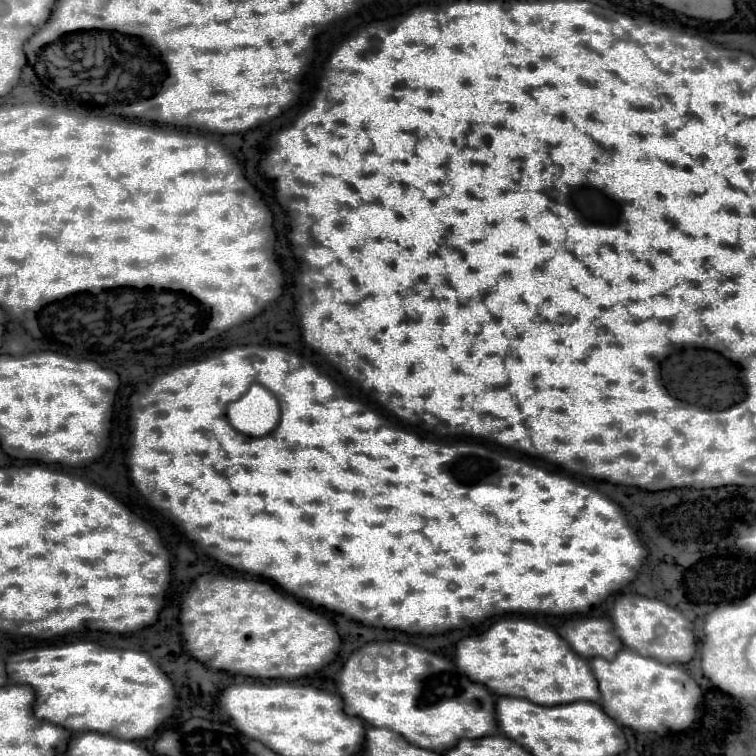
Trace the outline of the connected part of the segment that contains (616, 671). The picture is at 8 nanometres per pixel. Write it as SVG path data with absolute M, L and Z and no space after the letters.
M621 649L613 661L595 657L591 667L601 689L601 707L623 727L639 733L655 731L685 731L693 727L701 687L679 665L663 665L651 657L643 657L631 649Z

